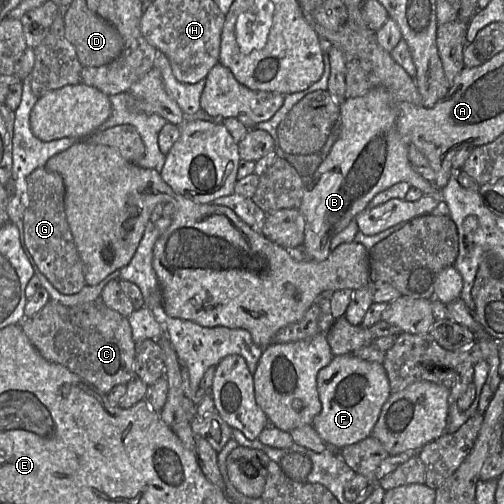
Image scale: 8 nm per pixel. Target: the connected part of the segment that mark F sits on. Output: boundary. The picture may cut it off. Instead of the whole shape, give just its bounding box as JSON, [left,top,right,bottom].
[312,354,391,450]

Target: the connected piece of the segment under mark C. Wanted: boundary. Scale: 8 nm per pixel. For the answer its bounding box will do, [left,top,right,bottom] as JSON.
[21,299,136,394]

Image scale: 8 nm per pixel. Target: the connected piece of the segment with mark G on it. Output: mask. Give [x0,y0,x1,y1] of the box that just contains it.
[24,167,86,295]

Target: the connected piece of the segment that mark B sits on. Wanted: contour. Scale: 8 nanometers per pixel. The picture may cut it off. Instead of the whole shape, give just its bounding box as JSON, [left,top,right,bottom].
[297,87,443,260]

